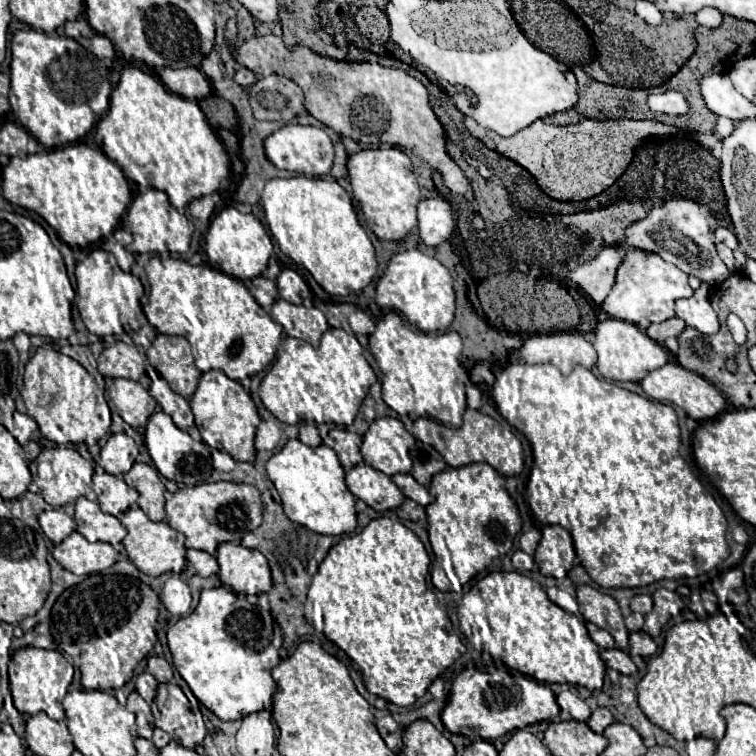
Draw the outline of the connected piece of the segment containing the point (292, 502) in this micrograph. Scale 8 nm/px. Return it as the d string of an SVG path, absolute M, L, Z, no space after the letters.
M289 439L287 445L267 461L267 475L281 495L283 511L291 521L321 535L343 535L355 531L355 497L345 485L345 471L337 453L327 445L309 447L299 439Z

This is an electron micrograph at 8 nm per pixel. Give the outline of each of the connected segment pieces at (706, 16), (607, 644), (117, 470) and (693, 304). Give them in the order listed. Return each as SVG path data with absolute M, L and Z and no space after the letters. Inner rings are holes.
M705 7L705 9L697 11L695 15L697 15L697 23L703 25L703 27L709 27L709 29L719 27L721 25L721 17L723 17L721 11L713 9L713 7Z
M587 623L587 631L589 631L589 637L591 637L599 647L603 647L603 649L613 649L613 647L615 647L613 637L611 637L605 629L601 629L601 627L593 625L593 623Z
M115 433L109 437L105 447L101 449L99 465L111 475L125 475L139 455L139 447L125 433Z
M701 285L695 291L695 295L689 299L679 299L675 303L675 313L689 327L693 327L705 335L717 333L717 329L719 329L717 313L711 309L711 303L709 303L709 285Z

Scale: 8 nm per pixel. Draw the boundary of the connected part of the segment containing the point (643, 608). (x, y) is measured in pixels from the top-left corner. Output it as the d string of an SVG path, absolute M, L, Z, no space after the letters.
M637 595L635 596L630 604L630 608L633 612L646 614L653 608L653 600L649 595Z

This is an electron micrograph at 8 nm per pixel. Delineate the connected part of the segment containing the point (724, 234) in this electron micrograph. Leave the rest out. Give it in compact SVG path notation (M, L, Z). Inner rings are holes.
M717 227L717 231L715 231L715 241L725 243L727 247L739 247L737 235L735 235L731 229L727 229L727 227Z

